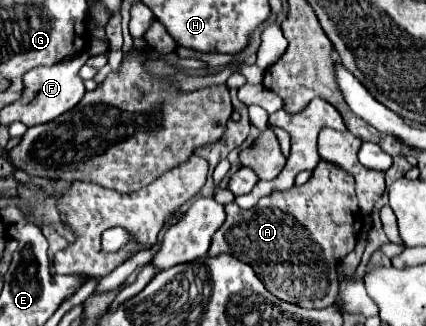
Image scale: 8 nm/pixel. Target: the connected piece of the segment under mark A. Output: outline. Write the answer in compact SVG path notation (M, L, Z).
M320 161L312 173L312 177L288 191L274 191L258 201L252 209L240 209L236 203L226 205L226 221L214 233L210 255L230 253L240 261L252 265L260 281L264 281L266 289L282 301L292 301L304 309L324 309L334 303L336 297L336 257L348 255L360 229L364 227L364 217L360 207L356 205L356 191L354 191L354 177L338 165L328 161Z

